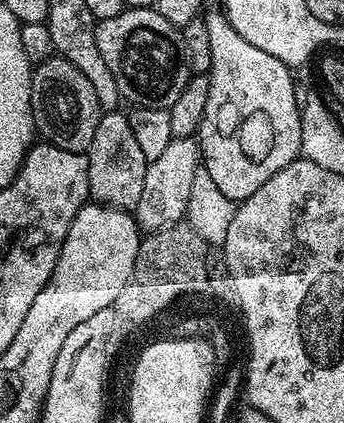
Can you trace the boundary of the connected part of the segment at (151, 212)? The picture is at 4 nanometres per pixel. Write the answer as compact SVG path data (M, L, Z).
M195 137L170 140L167 149L159 158L147 163L143 193L132 214L143 233L160 230L170 224L179 223L186 215L191 198L195 174L200 170L201 148Z

